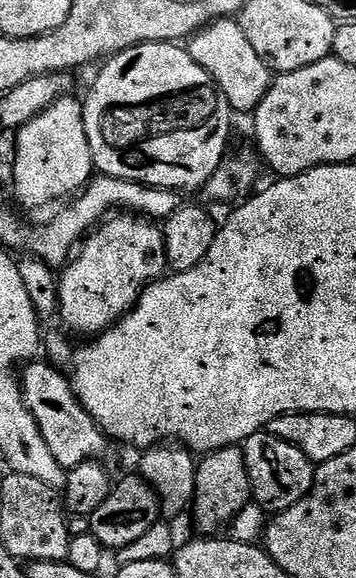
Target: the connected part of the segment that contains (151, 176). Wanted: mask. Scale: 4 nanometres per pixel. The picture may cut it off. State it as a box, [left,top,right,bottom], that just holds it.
[83,42,235,192]

